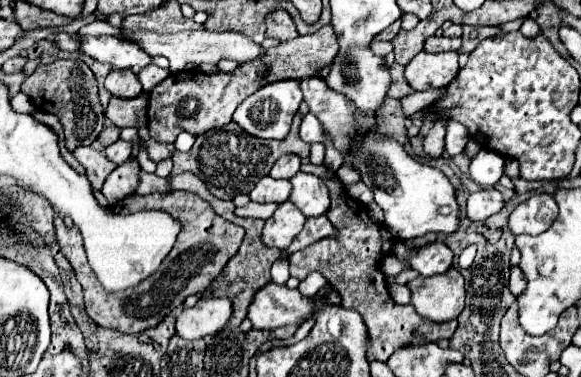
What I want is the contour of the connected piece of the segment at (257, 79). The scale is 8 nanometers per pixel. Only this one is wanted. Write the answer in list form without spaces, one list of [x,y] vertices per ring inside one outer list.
[[[324,25],[312,35],[300,35],[294,41],[280,43],[276,47],[266,49],[258,61],[250,61],[250,65],[238,65],[232,73],[214,73],[206,75],[200,71],[182,71],[172,73],[162,83],[158,83],[148,93],[148,129],[156,141],[174,143],[182,131],[192,135],[206,133],[214,127],[222,127],[232,121],[232,113],[236,107],[256,93],[262,85],[282,81],[282,79],[308,79],[316,77],[338,53],[338,41],[332,25]]]

